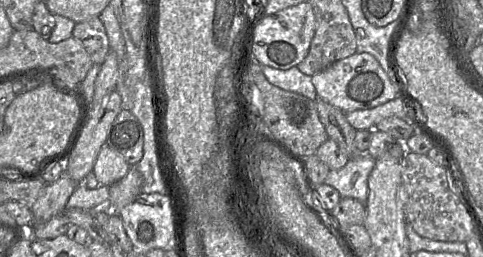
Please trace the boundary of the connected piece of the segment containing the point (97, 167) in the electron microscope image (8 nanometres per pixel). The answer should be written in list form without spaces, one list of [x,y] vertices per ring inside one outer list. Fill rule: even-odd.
[[[107,144],[98,153],[92,172],[103,186],[111,186],[129,172],[131,166]]]

